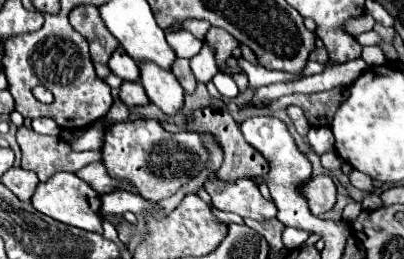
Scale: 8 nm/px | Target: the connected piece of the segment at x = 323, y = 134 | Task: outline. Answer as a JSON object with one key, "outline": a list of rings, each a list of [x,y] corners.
{"outline":[[[310,129],[308,133],[308,141],[312,145],[312,149],[322,155],[326,151],[330,151],[334,145],[332,145],[332,131],[330,129]]]}

